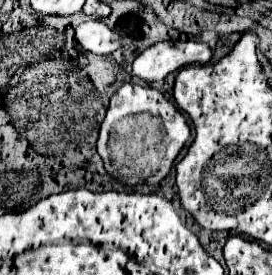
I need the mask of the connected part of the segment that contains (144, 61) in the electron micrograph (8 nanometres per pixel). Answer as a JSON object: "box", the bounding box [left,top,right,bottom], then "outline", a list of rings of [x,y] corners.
{"box":[132,41,212,83],"outline":[[[162,41],[142,51],[132,63],[132,73],[146,83],[164,81],[168,73],[184,69],[194,63],[208,63],[212,49],[202,41]]]}

